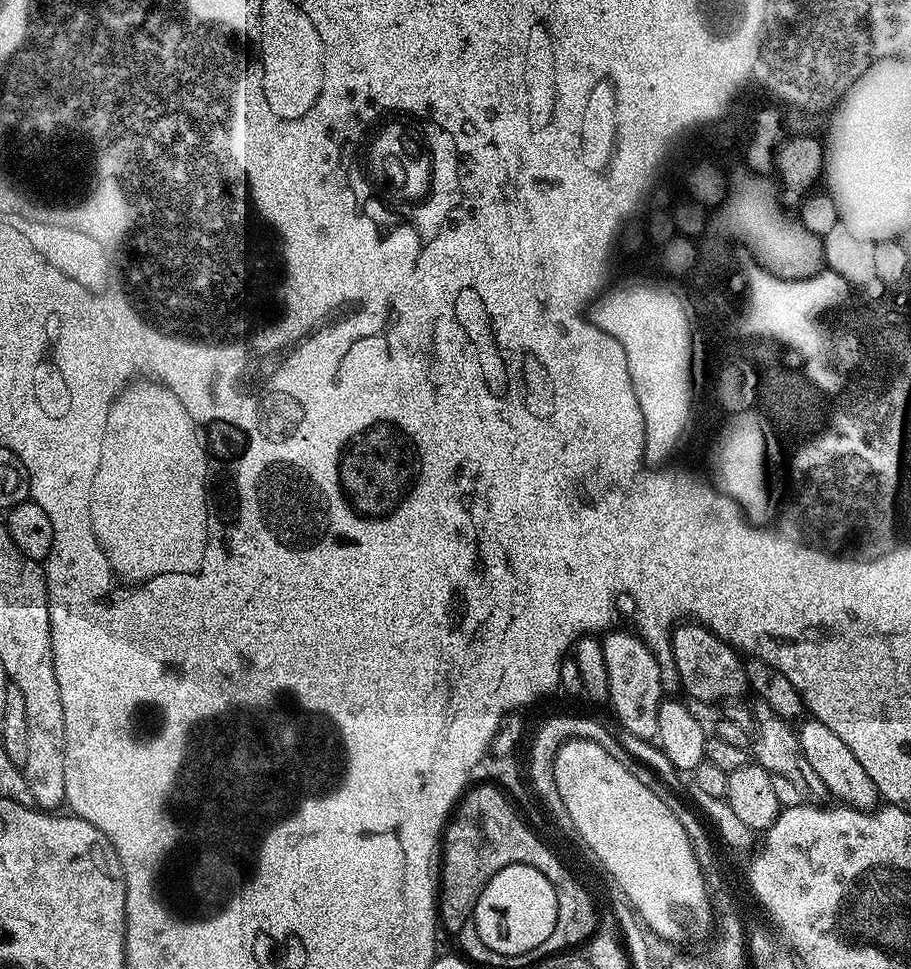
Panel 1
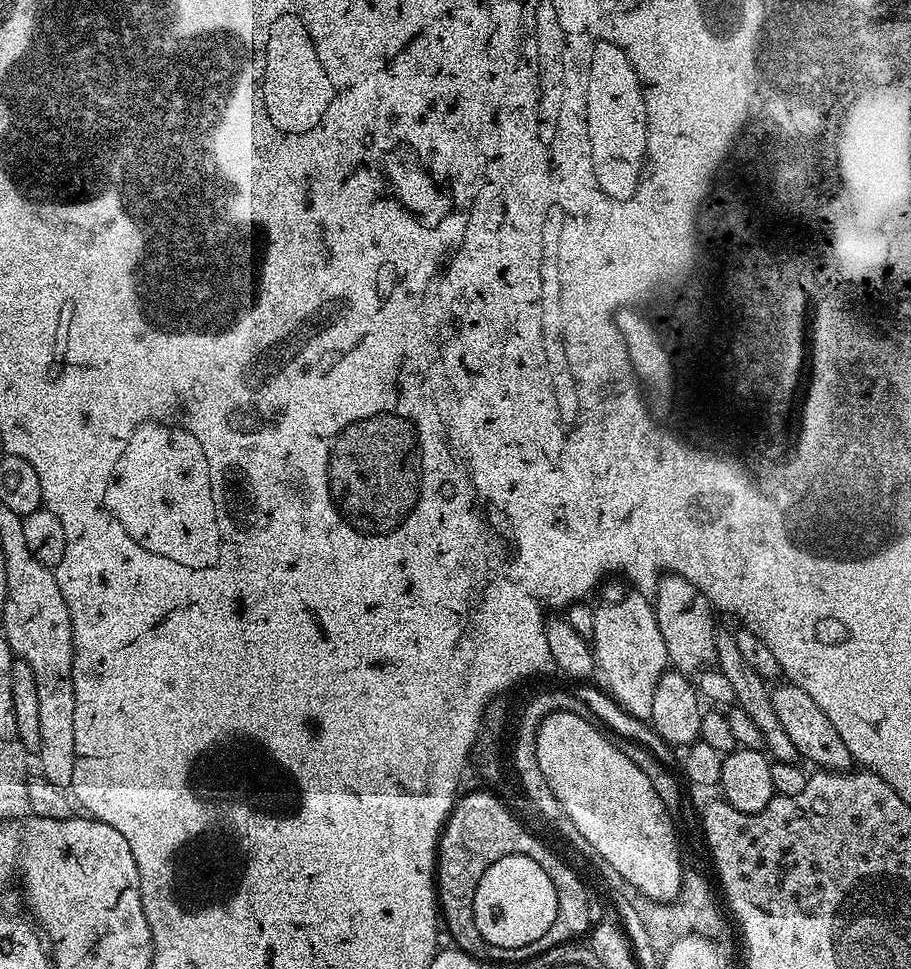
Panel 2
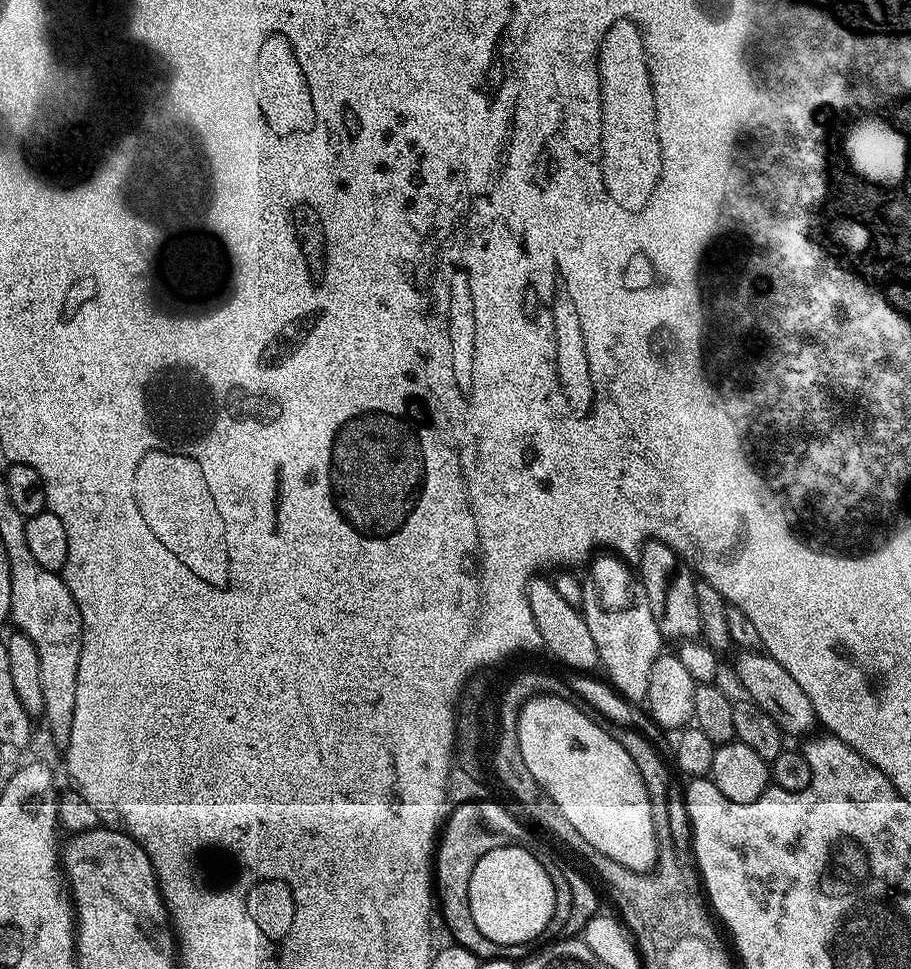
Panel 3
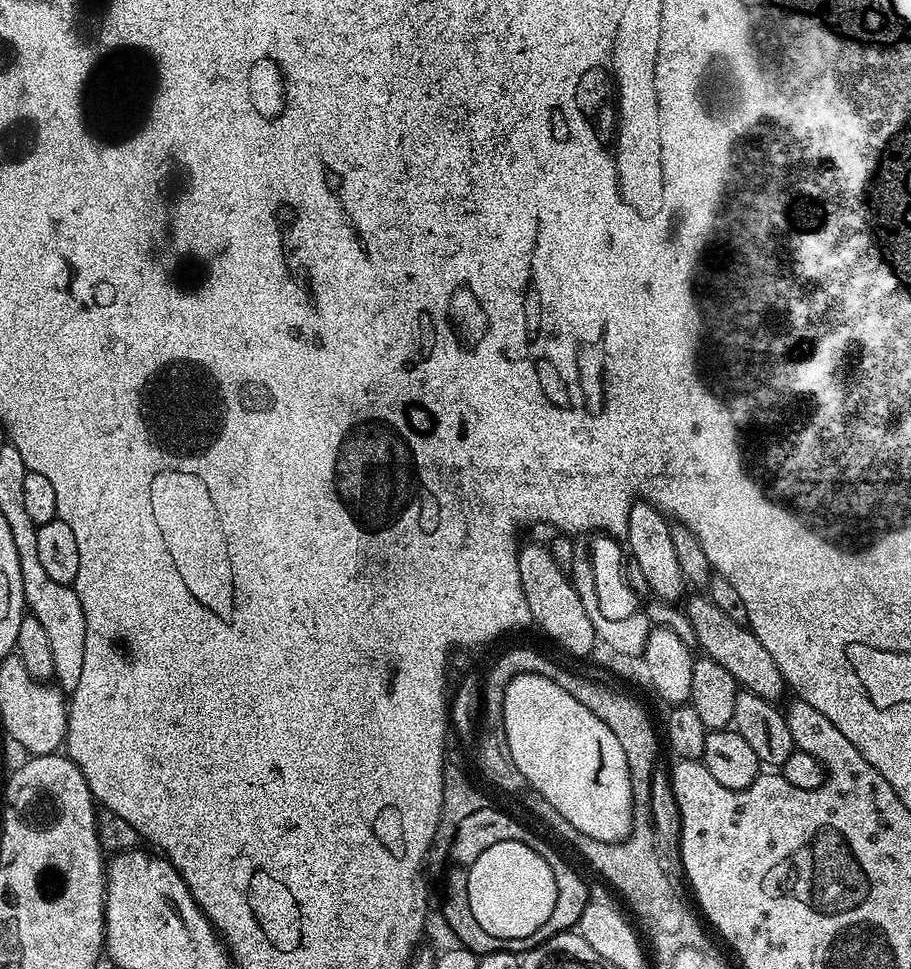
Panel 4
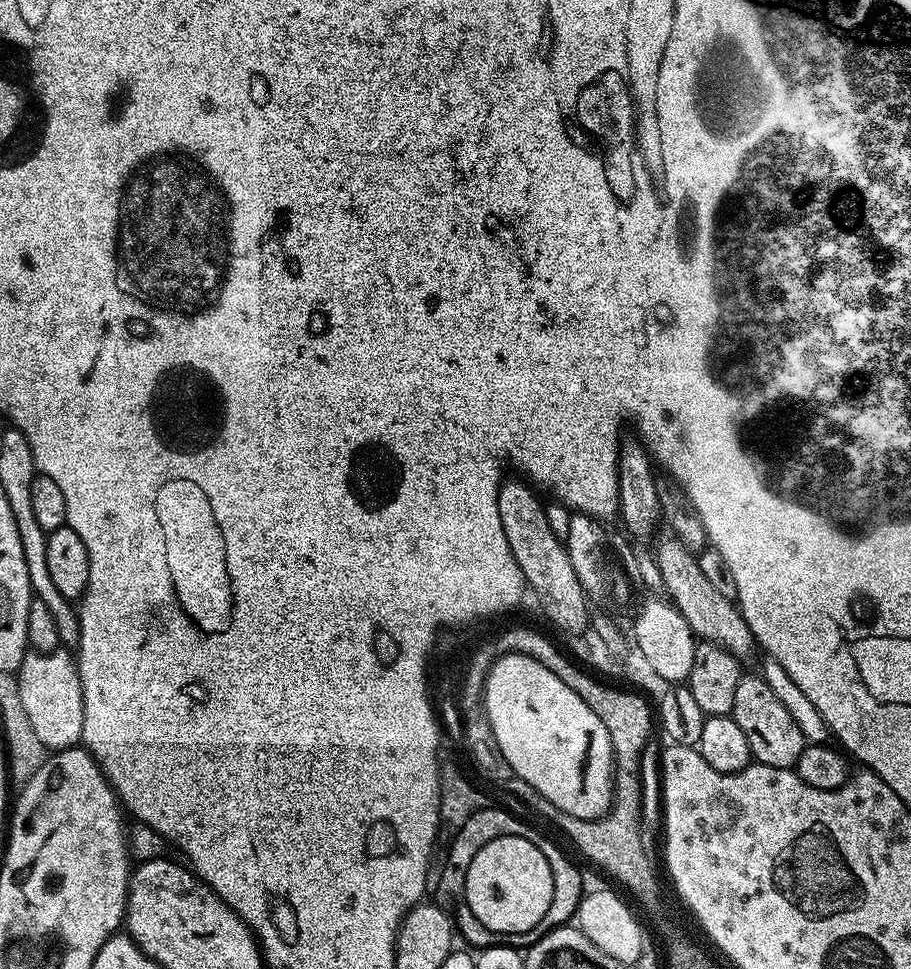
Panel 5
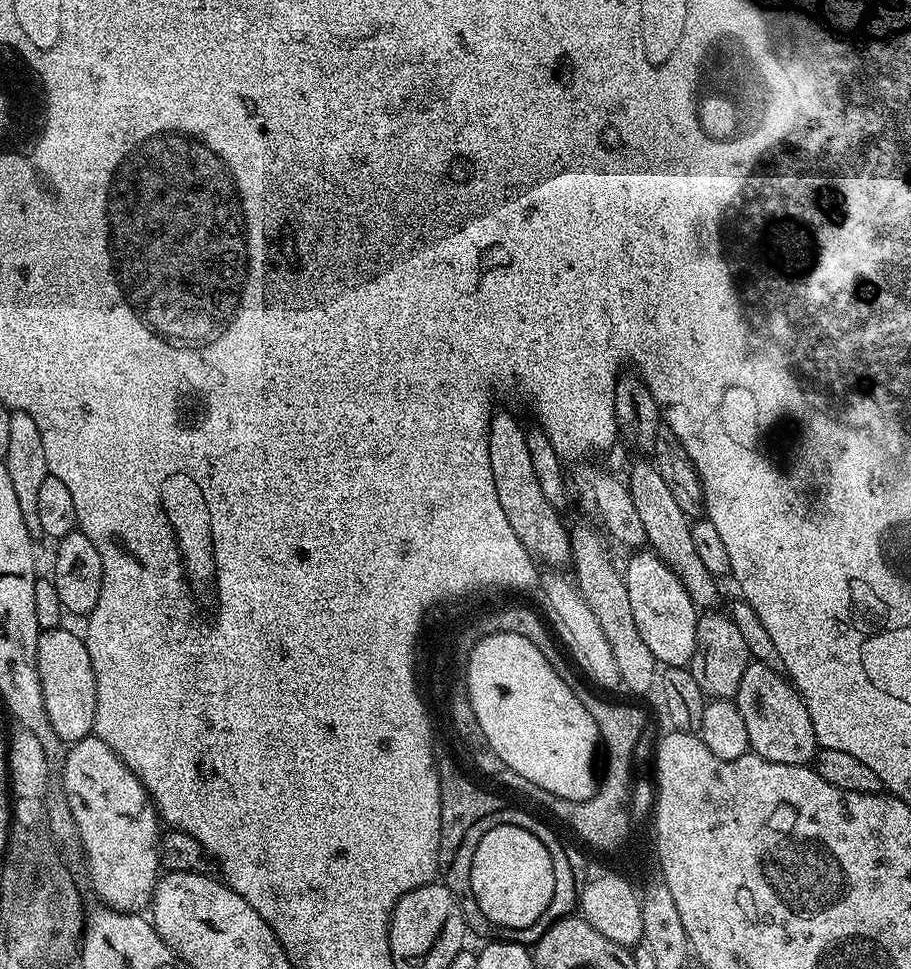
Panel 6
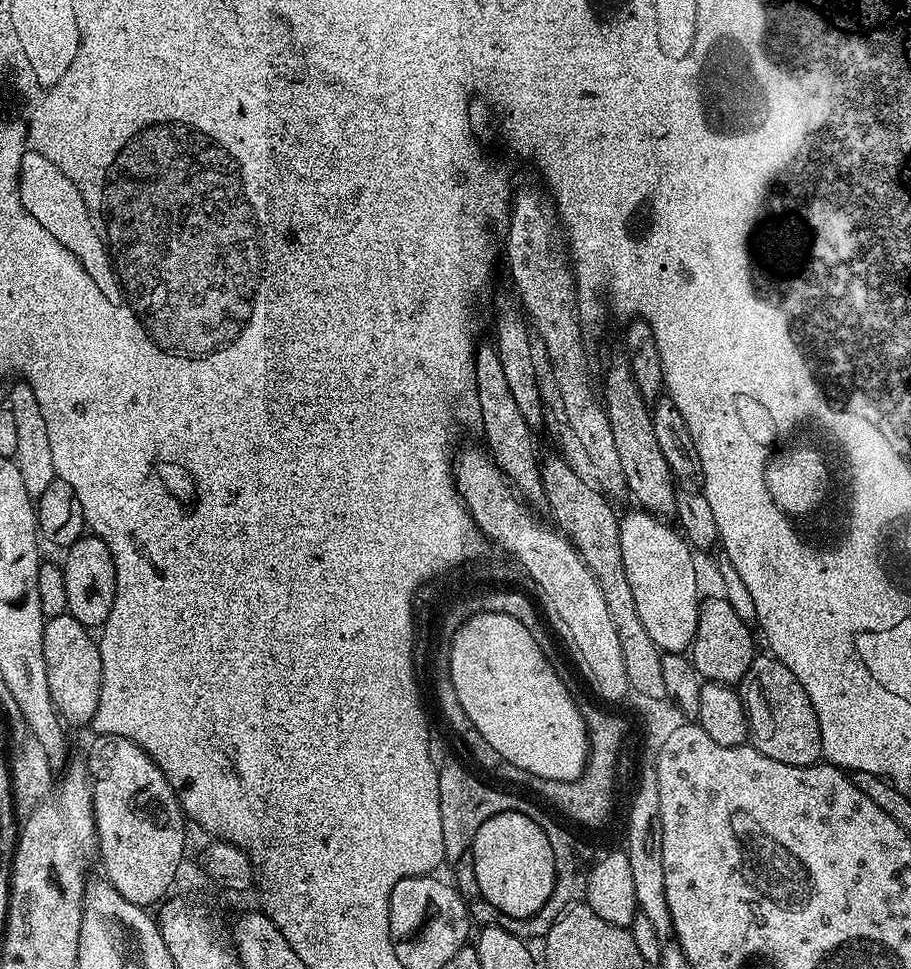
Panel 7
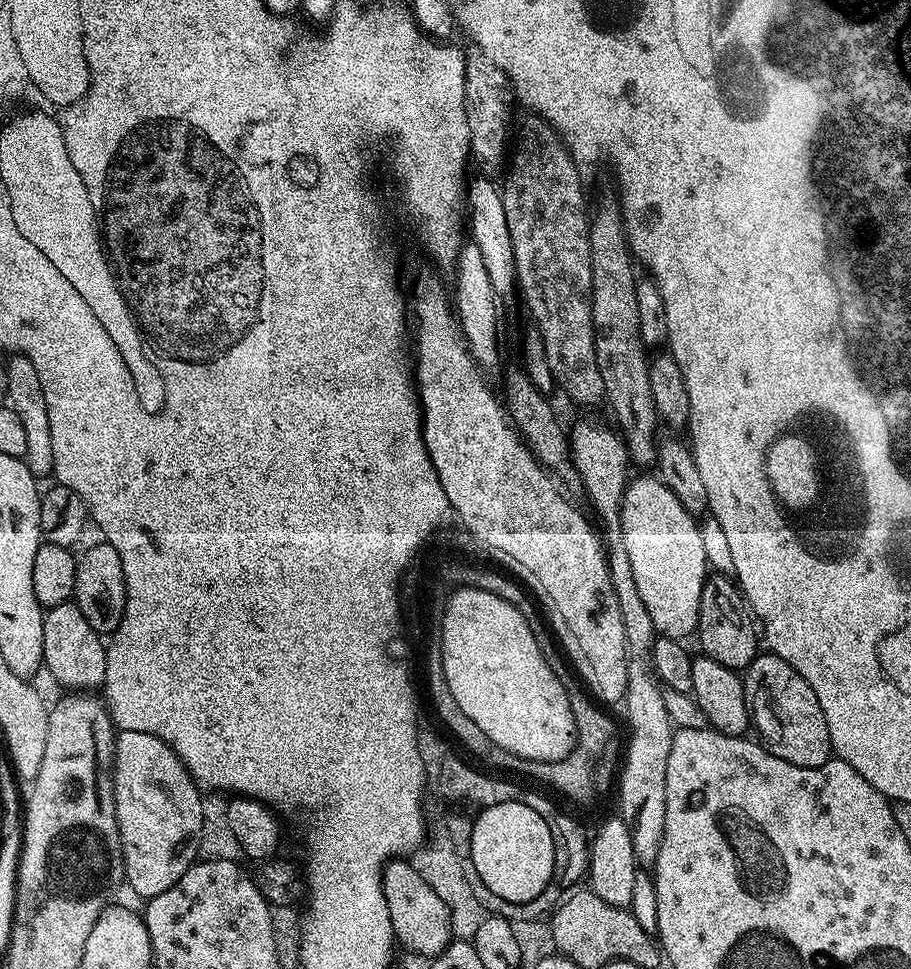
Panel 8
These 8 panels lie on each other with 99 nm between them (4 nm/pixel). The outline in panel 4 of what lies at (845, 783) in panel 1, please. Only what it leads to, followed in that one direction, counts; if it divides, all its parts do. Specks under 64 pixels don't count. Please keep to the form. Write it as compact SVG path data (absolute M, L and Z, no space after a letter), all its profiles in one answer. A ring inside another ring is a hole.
M707 595L690 596L687 597L689 600L686 613L694 628L698 648L704 651L701 653L707 659L718 662L718 666L730 670L730 674L743 691L758 694L758 698L779 701L779 696L786 692L784 675L782 670L778 670L778 662L770 658L766 646L758 642L751 628L734 622L734 618L722 614L722 610L718 610L718 606Z

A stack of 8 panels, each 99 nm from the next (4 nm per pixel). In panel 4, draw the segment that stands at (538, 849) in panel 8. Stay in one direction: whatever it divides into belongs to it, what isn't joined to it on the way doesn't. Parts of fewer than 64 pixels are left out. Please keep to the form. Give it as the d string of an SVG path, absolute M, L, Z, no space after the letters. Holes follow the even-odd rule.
M504 841L487 847L466 868L470 912L487 934L494 938L516 939L534 935L555 906L554 873L541 854L522 841Z

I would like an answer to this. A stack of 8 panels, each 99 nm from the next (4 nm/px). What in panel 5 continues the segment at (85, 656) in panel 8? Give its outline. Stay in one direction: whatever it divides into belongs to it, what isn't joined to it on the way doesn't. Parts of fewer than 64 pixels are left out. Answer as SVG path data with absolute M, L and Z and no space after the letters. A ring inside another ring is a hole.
M29 650L22 658L22 666L16 676L18 694L22 698L22 707L38 741L48 750L77 747L82 741L82 682L80 672L76 668L76 657L71 651L57 650L55 652L38 652Z

